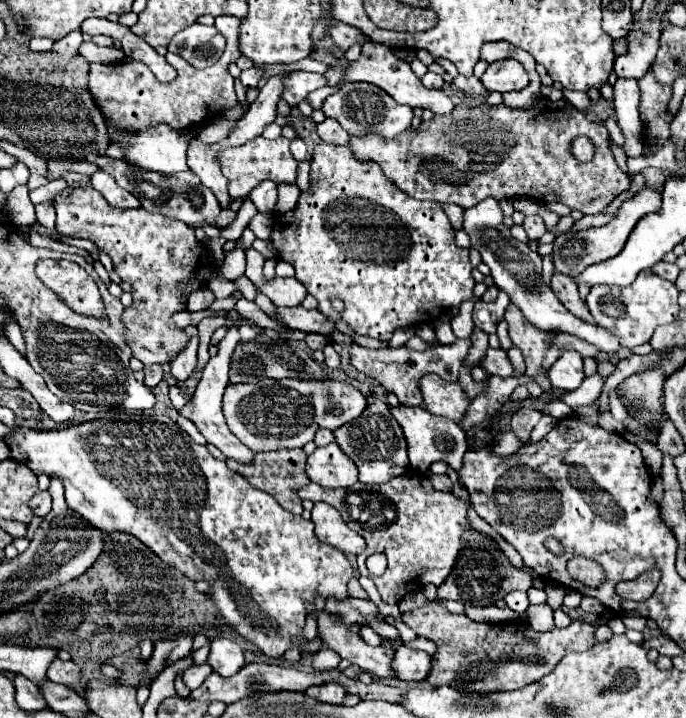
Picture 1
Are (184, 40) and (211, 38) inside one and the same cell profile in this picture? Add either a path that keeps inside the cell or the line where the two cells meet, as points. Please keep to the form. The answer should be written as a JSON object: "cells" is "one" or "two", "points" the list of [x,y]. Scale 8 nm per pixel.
{"cells":"one","points":[[196,31]]}

